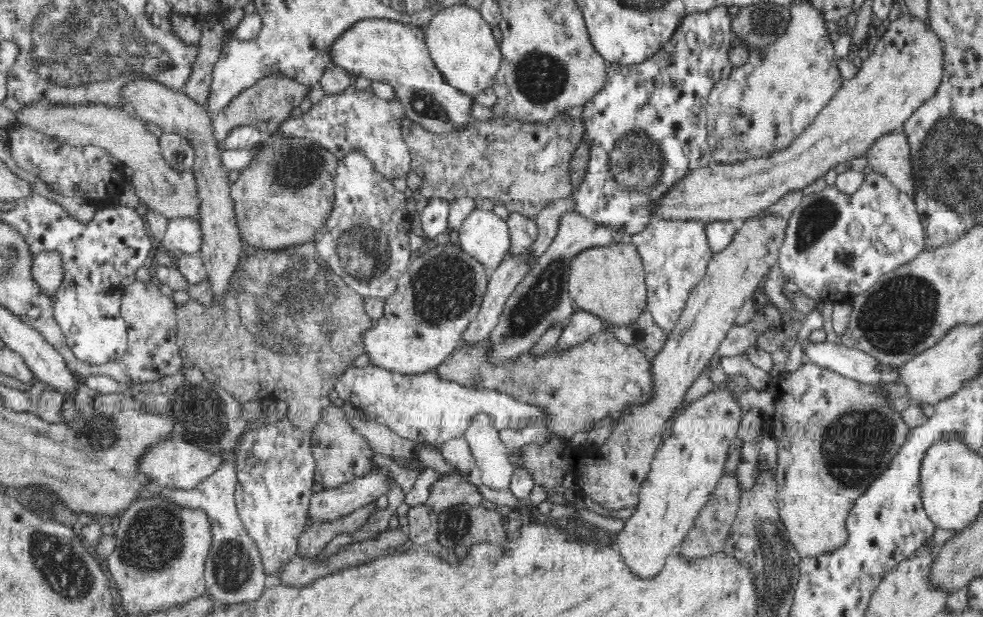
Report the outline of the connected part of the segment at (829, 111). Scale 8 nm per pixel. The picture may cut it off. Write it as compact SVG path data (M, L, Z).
M900 12L900 18L890 24L888 32L880 42L873 42L868 60L863 61L859 71L851 79L843 79L836 95L820 111L810 126L797 135L790 146L772 153L769 157L736 163L712 163L701 169L690 170L680 181L672 186L656 202L653 220L664 221L700 221L704 224L716 221L743 222L756 217L765 208L778 202L785 194L802 191L812 182L826 176L841 162L851 161L863 154L882 135L892 133L896 126L902 126L910 115L923 106L934 94L942 80L942 62L945 58L944 47L938 36L908 14Z

